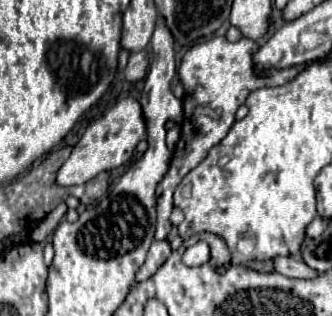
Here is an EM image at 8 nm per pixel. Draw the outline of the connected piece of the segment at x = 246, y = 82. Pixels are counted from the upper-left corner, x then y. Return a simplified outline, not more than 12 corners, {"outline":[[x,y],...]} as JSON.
{"outline":[[217,36],[181,60],[181,138],[157,186],[155,240],[173,192],[217,146],[249,92],[299,70],[257,76],[257,44]]}

